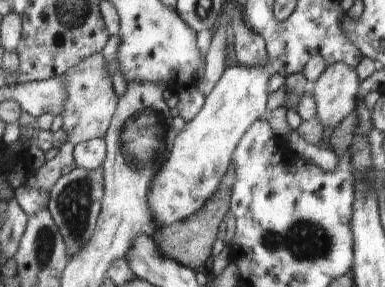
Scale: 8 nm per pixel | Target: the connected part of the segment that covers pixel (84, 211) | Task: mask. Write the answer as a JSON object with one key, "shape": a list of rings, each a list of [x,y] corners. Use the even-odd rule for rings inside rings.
{"shape":[[[76,166],[70,174],[62,176],[51,192],[49,212],[62,230],[62,235],[69,244],[71,258],[76,257],[82,248],[91,240],[101,210],[104,195],[102,166],[93,170]]]}

